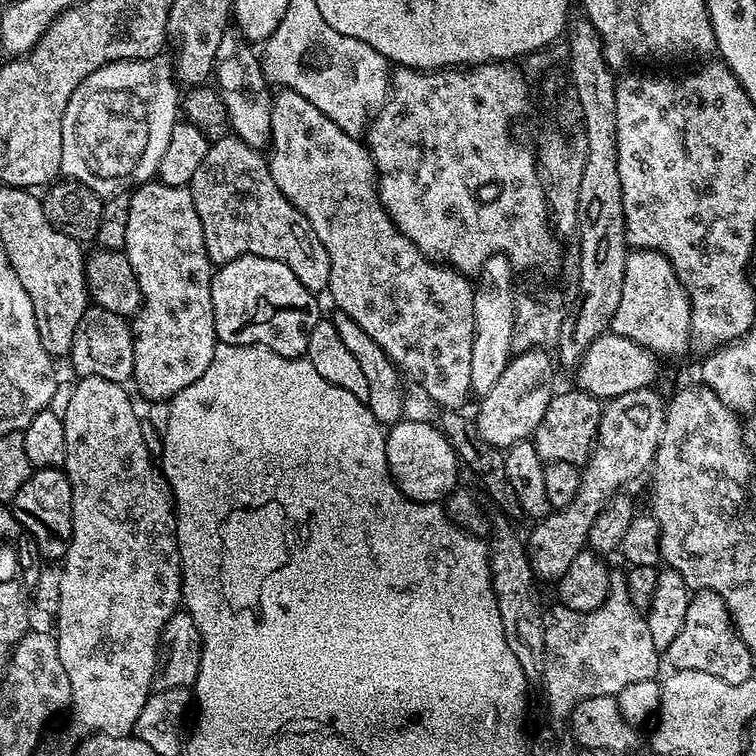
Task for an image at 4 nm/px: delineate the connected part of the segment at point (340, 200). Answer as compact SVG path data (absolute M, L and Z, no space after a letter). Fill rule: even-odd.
M289 88L277 91L272 98L271 152L268 169L272 172L278 190L282 190L282 194L286 194L288 201L308 219L314 234L318 234L322 246L326 246L326 254L330 254L330 282L327 291L332 292L332 300L336 303L335 307L350 318L354 318L354 322L358 322L358 326L362 326L362 330L366 330L366 334L370 334L370 338L374 338L374 342L384 344L389 342L388 340L408 340L413 354L416 355L416 368L420 371L418 380L419 383L423 384L426 394L430 394L430 398L434 398L434 402L440 405L441 409L463 409L465 407L463 404L467 402L468 396L473 395L470 386L470 358L472 357L472 339L476 334L476 326L474 320L474 284L468 281L471 279L465 273L457 272L454 268L430 260L424 253L418 251L414 242L410 242L410 238L400 232L398 226L388 216L387 210L380 205L376 162L372 159L371 152L357 137L346 134L335 122L326 118L326 114L322 114L322 110L318 110L318 106L306 102L306 98L302 98L302 94Z

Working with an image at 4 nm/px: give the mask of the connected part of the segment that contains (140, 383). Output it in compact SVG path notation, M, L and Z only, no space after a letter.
M149 182L141 184L139 188L131 193L130 202L130 222L126 222L126 238L122 251L128 256L130 266L138 278L142 303L140 311L130 320L130 339L132 350L130 353L130 376L136 379L136 388L148 400L171 401L172 397L177 396L186 386L198 382L202 374L206 374L206 366L210 366L210 358L214 358L214 350L218 343L216 338L216 327L214 326L214 310L212 309L212 278L214 275L214 265L212 259L208 257L206 242L202 234L202 222L198 218L198 210L194 210L194 198L187 187L175 188L166 186L159 182Z

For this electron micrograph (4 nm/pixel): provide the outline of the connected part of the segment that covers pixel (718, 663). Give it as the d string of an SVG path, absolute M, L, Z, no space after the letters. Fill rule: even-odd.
M697 591L688 601L686 622L682 622L682 630L678 630L678 638L670 642L666 649L666 660L676 670L698 670L706 674L714 674L714 678L722 678L731 684L753 679L754 661L750 658L750 650L740 641L728 614L728 607L717 592Z

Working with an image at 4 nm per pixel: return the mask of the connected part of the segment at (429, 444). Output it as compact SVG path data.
M401 418L398 423L387 429L384 441L388 468L392 471L392 477L395 478L402 494L420 504L435 504L452 495L458 484L458 453L452 449L452 443L445 438L436 424Z

